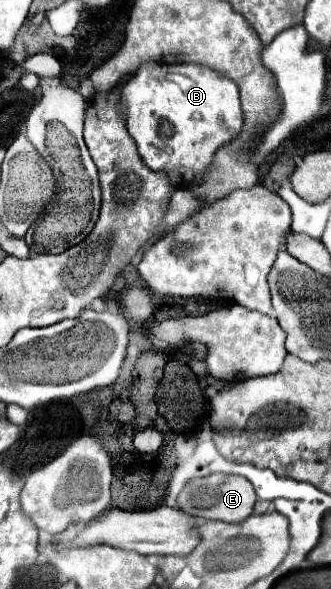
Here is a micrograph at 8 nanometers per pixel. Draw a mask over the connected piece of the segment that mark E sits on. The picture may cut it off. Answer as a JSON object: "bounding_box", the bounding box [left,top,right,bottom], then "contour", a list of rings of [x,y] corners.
{"bounding_box":[178,474,258,522],"contour":[[[210,474],[206,478],[196,478],[196,480],[188,482],[178,498],[178,506],[180,506],[180,510],[184,510],[190,516],[196,516],[200,520],[242,522],[252,514],[256,500],[258,500],[258,496],[254,492],[254,486],[246,478],[230,476],[230,474]]]}

